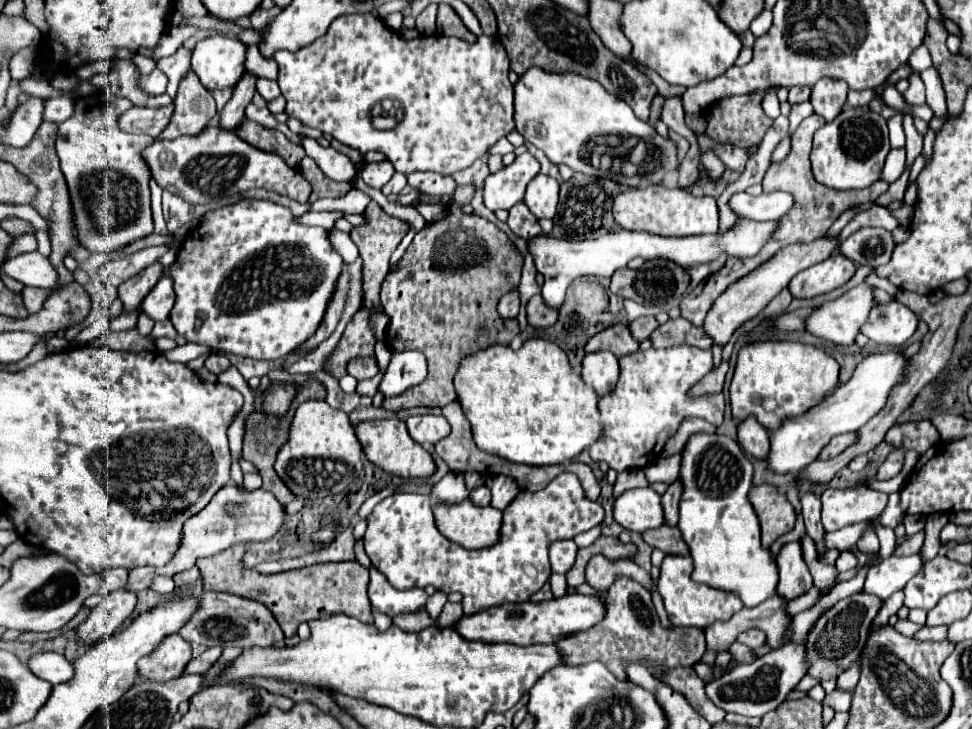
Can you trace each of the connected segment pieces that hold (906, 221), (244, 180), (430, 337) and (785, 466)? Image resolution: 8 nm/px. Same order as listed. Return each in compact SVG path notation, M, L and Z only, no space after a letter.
M903 204L899 210L895 210L895 212L893 212L893 216L897 216L899 226L907 228L907 226L911 224L911 212L913 212L913 208L911 208L909 204Z
M207 126L197 136L155 140L145 148L145 152L141 152L141 156L161 188L193 204L209 204L215 196L231 196L249 188L275 190L297 202L307 202L311 194L311 184L301 176L301 172L297 172L297 168L289 168L281 160L281 156L261 152L241 140L235 132L227 132L221 128Z
M459 186L453 192L453 204L443 220L427 224L417 236L413 238L411 246L407 248L405 256L401 258L397 270L389 272L383 286L381 286L381 304L389 314L387 326L387 342L395 350L419 350L427 356L429 362L429 376L417 388L409 388L395 398L385 398L383 408L387 410L403 410L413 406L447 406L449 402L457 400L457 392L453 386L453 378L459 370L463 358L485 350L493 344L509 346L511 340L519 334L517 320L503 320L497 314L497 302L503 294L511 292L519 286L521 268L523 268L523 254L517 246L509 240L509 236L479 216L467 216L461 212L461 206L469 204L473 198L473 186Z
M883 352L883 354L865 356L857 364L847 384L837 388L831 396L827 396L821 404L811 408L807 414L789 418L783 422L783 426L777 432L769 432L769 438L771 438L771 452L767 458L769 468L777 474L787 474L787 472L797 474L801 468L805 468L819 456L819 450L833 436L859 430L863 424L867 424L867 420L871 420L871 416L883 410L891 390L905 380L907 366L909 366L909 358L905 358L899 352Z

